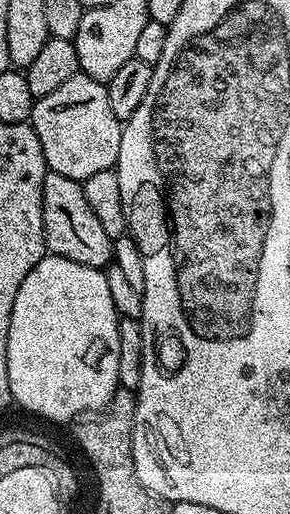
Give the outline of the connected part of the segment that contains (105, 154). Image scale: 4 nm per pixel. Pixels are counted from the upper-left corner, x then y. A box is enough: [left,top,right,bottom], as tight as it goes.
[30,72,121,180]

